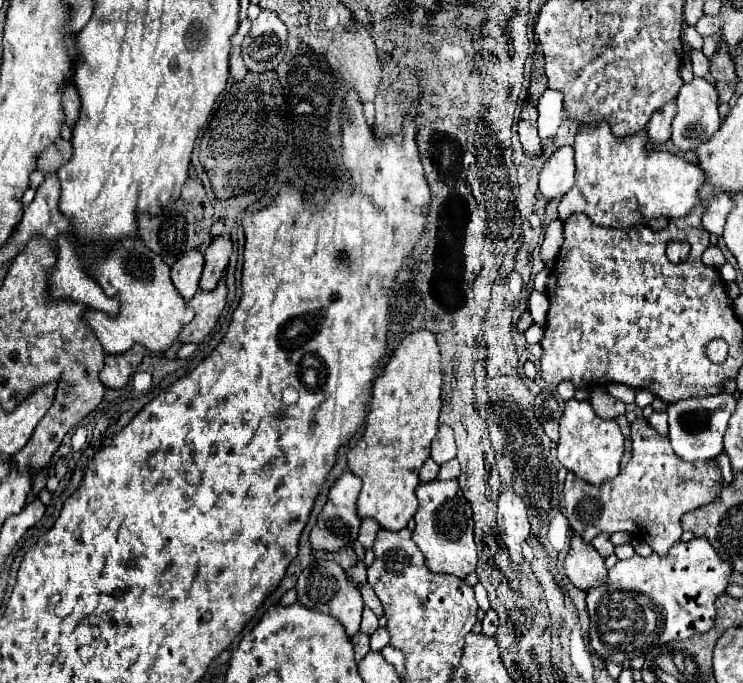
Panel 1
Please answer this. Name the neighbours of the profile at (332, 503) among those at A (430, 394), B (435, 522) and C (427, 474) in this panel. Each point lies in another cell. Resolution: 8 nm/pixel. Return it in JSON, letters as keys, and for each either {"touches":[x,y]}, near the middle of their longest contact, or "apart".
{"A":{"touches":[359,492]},"B":"apart","C":"apart"}

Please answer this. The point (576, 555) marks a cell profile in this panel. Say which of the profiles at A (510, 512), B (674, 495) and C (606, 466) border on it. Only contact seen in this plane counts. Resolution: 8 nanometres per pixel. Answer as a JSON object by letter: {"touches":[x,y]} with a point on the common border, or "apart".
{"A":"apart","B":{"touches":[582,537]},"C":"apart"}

